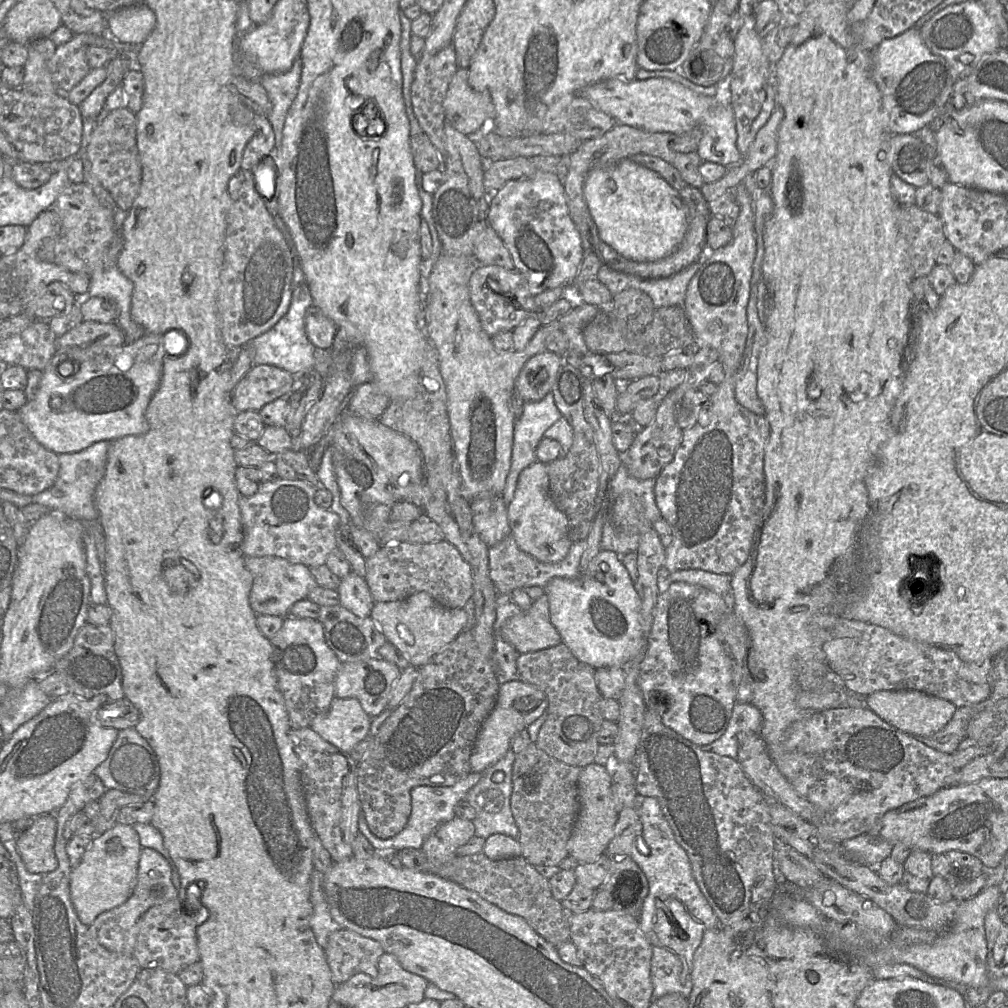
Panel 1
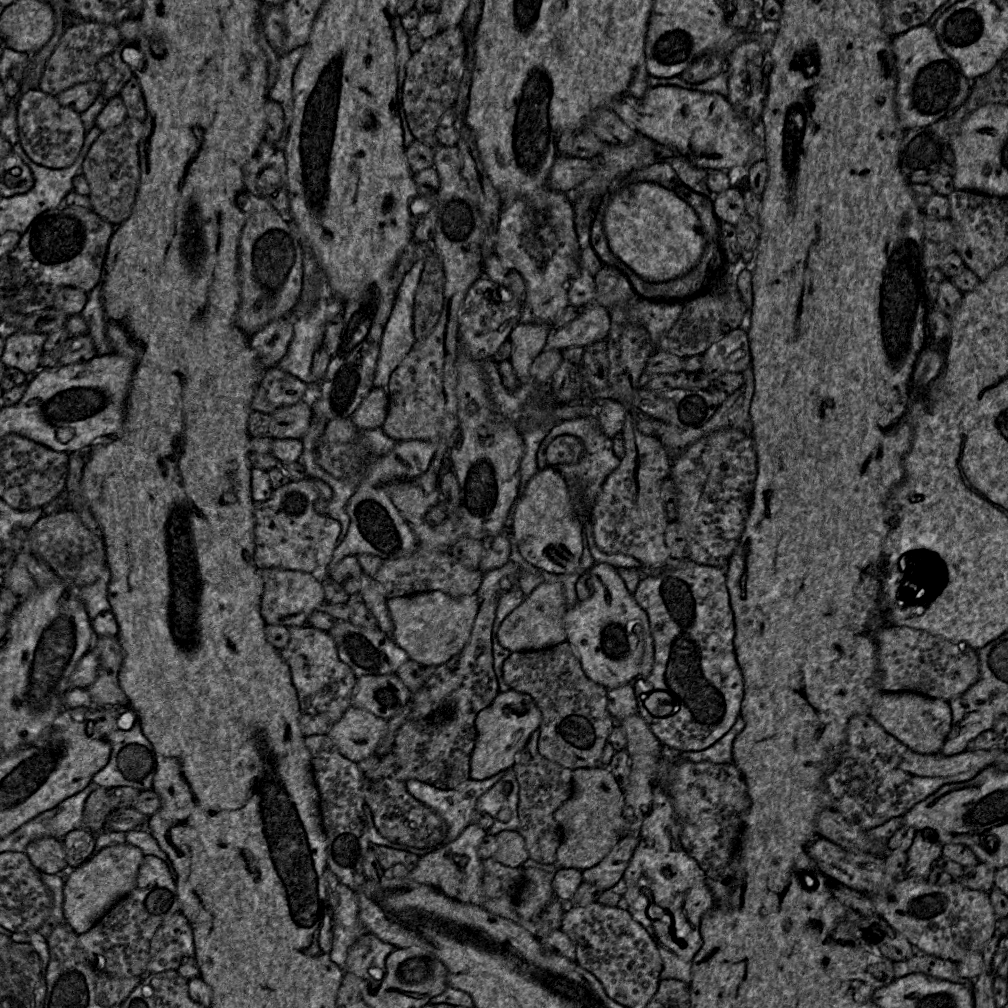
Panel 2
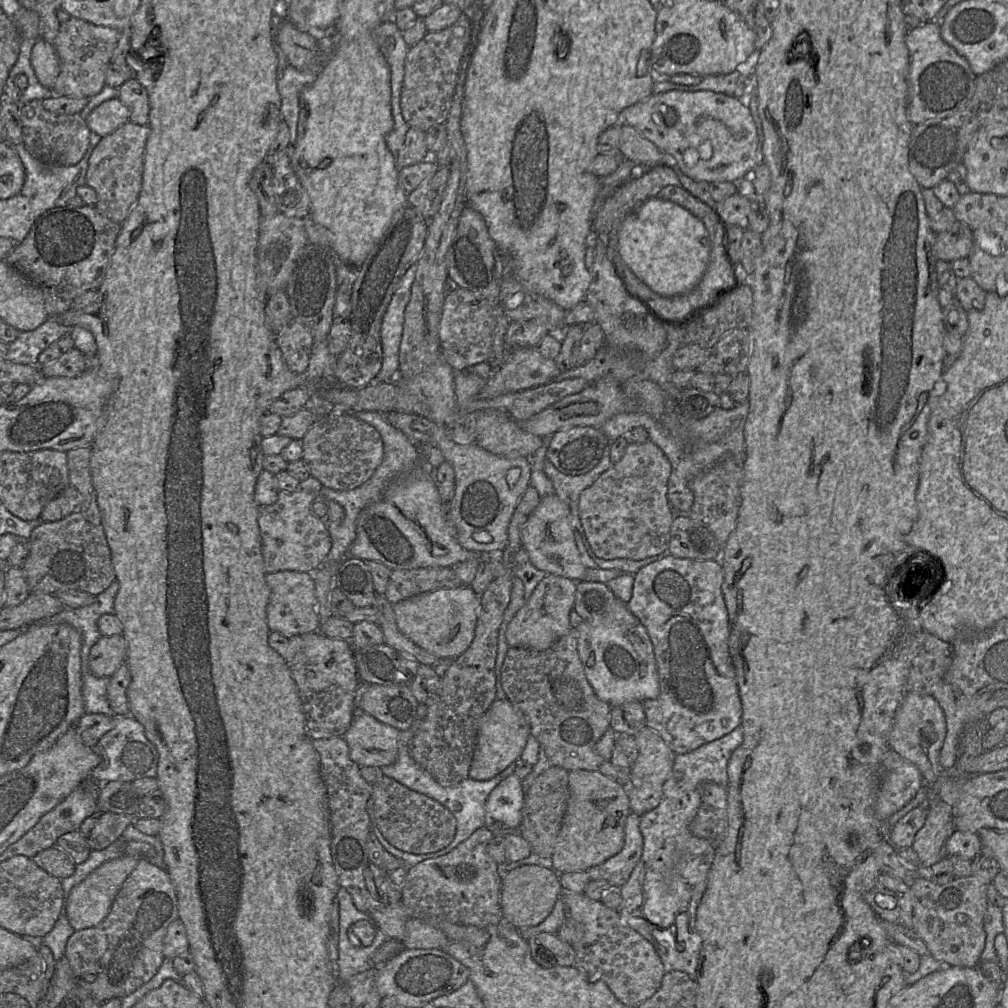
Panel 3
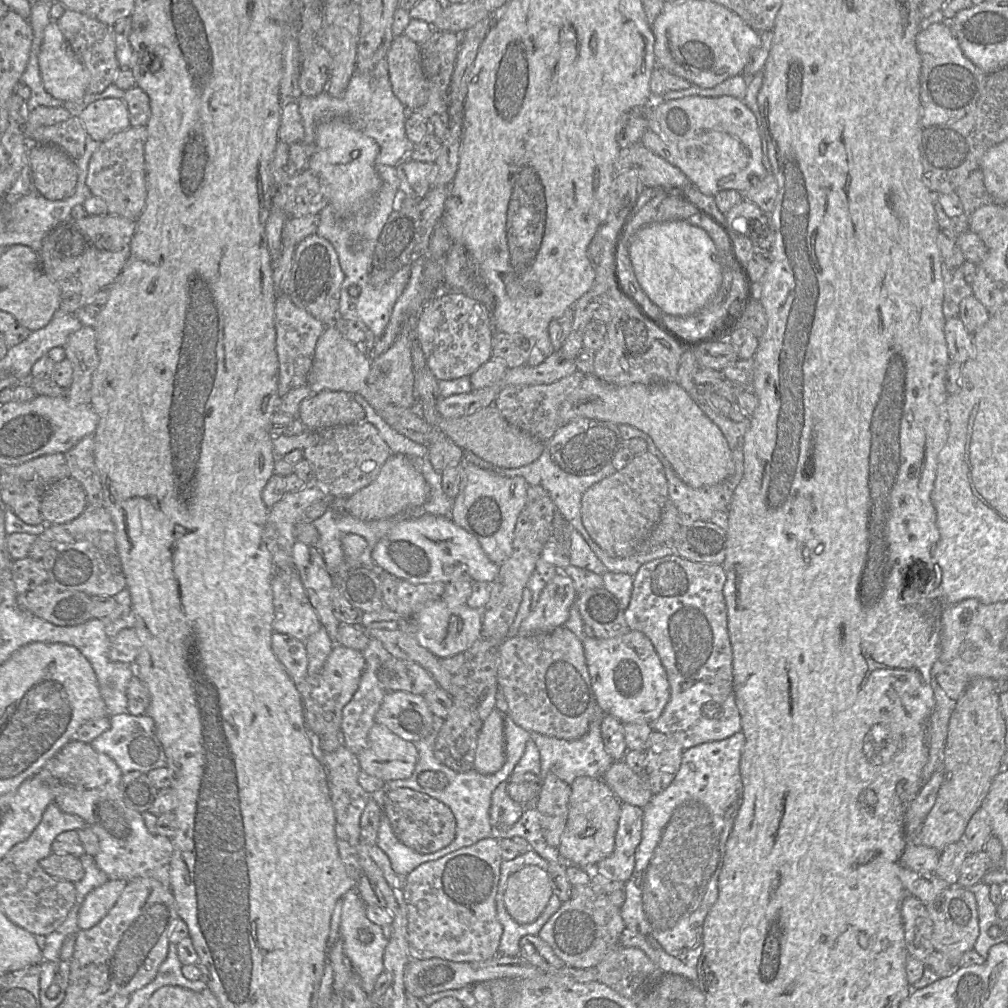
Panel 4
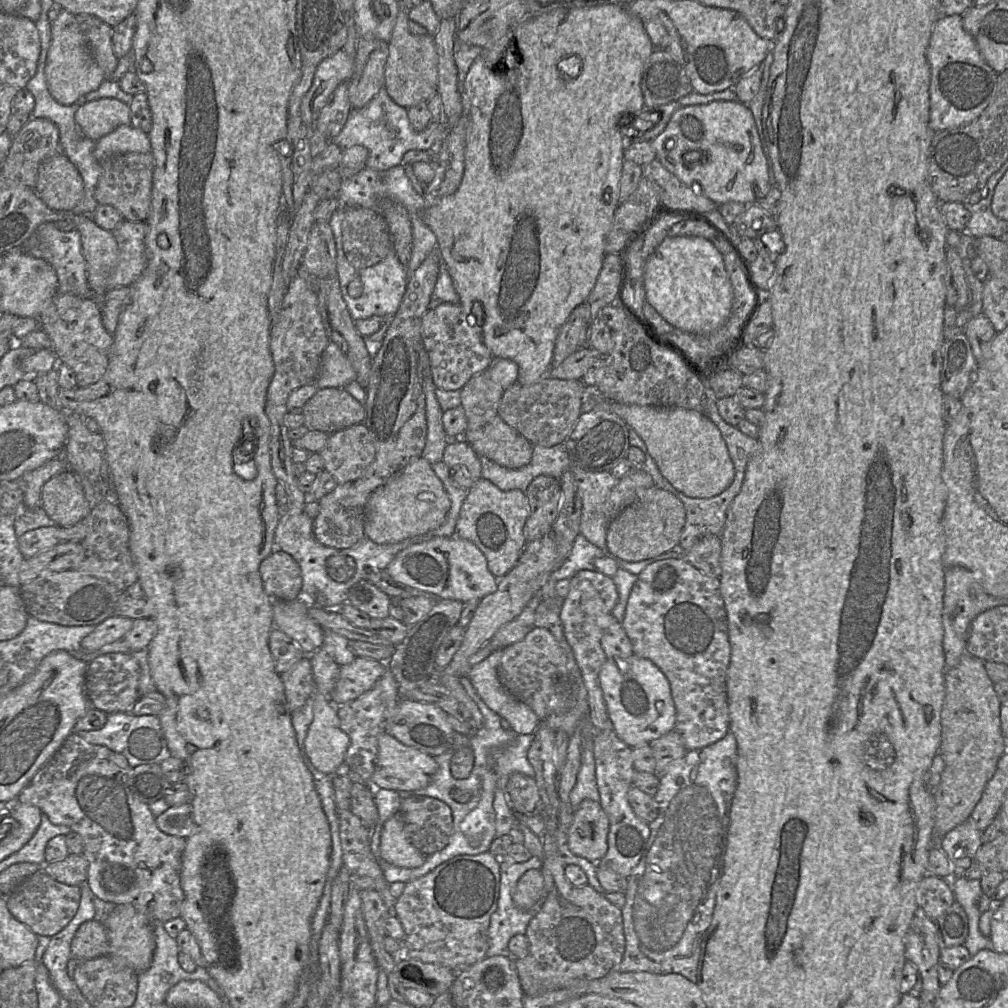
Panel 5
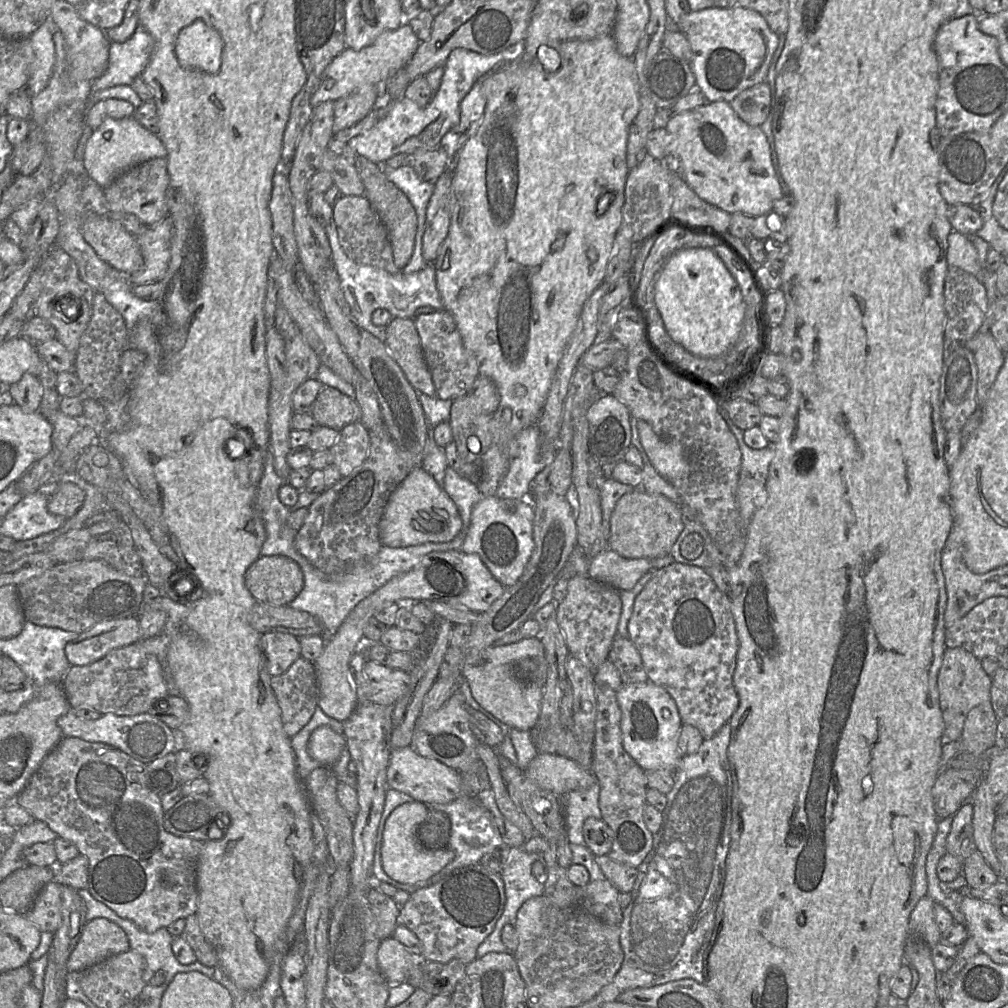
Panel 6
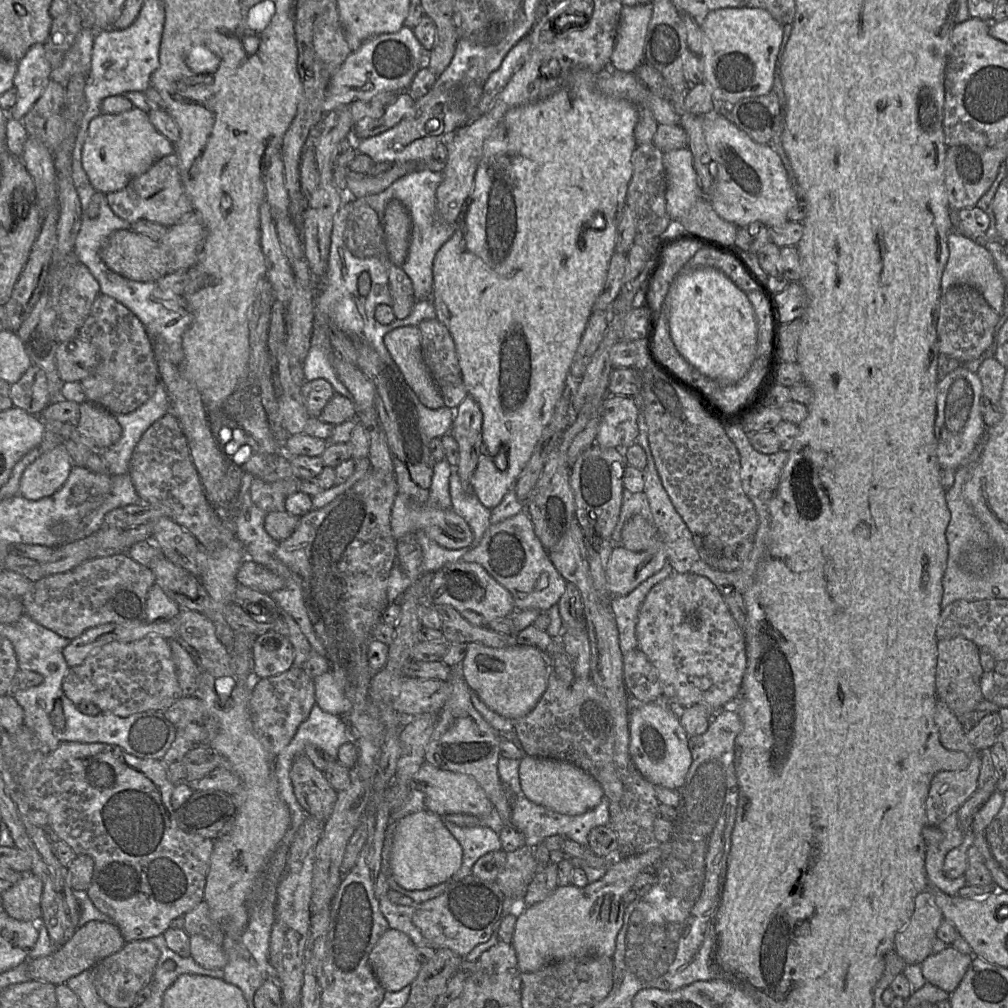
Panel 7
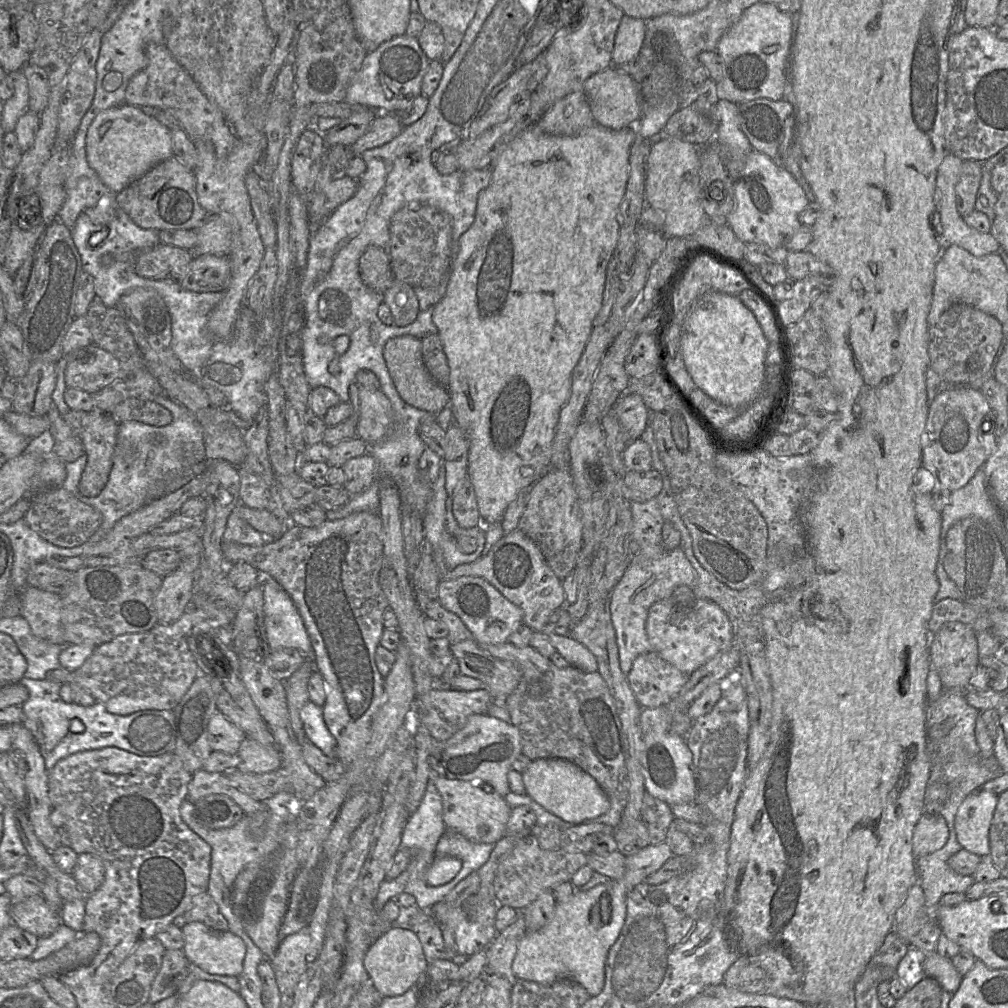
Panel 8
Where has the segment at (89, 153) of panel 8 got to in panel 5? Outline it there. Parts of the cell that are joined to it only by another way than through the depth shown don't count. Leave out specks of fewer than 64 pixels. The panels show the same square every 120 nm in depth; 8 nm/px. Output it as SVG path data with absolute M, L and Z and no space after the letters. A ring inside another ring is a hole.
M122 125L95 142L94 157L99 163L124 153L150 153L151 143L148 133L133 127Z

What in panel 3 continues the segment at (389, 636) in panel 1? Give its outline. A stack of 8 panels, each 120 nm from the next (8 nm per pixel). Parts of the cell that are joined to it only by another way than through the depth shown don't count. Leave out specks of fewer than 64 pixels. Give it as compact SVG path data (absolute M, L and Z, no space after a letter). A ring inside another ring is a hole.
M469 586L439 589L418 594L393 604L398 629L415 645L440 660L454 660L471 645L481 598Z

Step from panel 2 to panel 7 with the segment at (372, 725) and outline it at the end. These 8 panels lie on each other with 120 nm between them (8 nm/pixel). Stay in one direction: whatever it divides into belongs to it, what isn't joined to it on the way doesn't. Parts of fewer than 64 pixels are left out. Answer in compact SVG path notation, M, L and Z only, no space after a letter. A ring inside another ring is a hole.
M424 762L413 776L411 788L423 792L426 810L444 819L449 814L470 814L483 817L494 809L485 791L472 776L440 769L428 762Z

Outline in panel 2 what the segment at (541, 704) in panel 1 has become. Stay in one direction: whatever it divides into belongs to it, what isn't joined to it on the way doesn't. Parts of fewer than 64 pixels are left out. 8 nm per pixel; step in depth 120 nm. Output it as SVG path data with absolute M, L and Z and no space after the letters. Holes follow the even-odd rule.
M509 689L499 692L493 702L475 719L477 737L470 760L470 779L484 780L515 764L515 755L526 747L531 733L541 723L541 712L528 694Z

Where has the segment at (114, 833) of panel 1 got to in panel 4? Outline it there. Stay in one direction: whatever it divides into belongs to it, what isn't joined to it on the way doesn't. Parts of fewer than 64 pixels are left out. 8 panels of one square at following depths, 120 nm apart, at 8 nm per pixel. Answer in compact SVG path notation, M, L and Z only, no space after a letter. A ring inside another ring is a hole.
M108 879L100 887L91 891L79 910L79 929L88 930L99 923L114 906L126 883L125 880Z

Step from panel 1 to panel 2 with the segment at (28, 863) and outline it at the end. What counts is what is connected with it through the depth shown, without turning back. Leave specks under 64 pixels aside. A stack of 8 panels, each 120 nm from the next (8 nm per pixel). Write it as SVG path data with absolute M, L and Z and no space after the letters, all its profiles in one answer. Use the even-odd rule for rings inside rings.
M44 837L30 842L25 854L41 873L61 874L69 868L61 839Z

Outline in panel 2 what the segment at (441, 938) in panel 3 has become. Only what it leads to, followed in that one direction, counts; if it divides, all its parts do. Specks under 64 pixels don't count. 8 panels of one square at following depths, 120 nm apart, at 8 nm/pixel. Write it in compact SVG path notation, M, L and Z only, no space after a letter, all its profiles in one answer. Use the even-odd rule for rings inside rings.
M468 825L453 842L421 856L417 866L409 872L409 878L435 888L453 900L482 906L483 865L477 851L486 835L487 831L478 825Z

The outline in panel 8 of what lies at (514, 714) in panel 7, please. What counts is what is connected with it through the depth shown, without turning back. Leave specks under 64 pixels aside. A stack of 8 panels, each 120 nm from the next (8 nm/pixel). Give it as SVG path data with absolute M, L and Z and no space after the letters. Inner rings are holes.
M463 640L451 644L450 652L459 663L460 674L480 680L494 702L503 702L519 683L521 672L513 662L493 656L475 640Z

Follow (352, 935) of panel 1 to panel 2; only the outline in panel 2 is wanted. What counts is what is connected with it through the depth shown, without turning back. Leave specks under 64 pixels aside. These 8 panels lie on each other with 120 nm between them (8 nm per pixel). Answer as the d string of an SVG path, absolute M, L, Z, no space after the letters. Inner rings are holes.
M365 933L350 947L344 972L369 981L374 978L379 984L385 974L386 958L393 950L393 945L380 940L374 934Z

